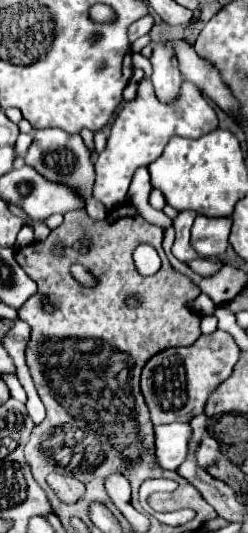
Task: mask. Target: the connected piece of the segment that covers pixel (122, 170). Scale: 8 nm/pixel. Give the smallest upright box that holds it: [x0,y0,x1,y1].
[93,76,219,210]

